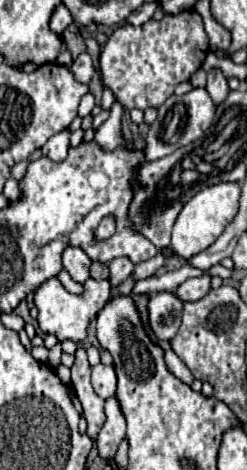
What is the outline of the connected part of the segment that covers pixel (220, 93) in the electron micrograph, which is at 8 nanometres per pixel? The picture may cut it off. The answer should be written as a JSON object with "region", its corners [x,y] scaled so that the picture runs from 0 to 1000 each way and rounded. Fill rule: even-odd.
{"region":[[[850,147],[850,151],[842,151],[834,194],[842,194],[842,202],[866,211],[866,223],[891,223],[899,211],[915,211],[915,202],[931,198],[923,172],[907,168],[907,160],[899,160],[883,147]]]}

